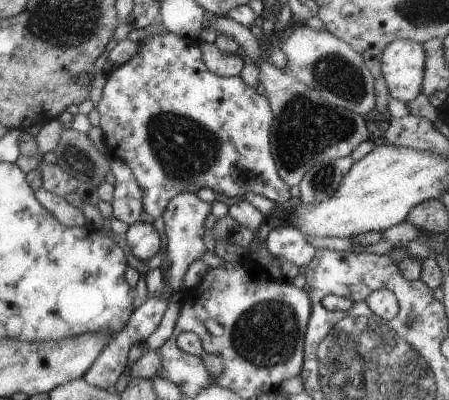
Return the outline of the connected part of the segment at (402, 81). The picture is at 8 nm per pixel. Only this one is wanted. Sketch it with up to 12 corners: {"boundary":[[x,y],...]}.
{"boundary":[[408,38],[383,49],[381,74],[391,98],[420,93],[422,45]]}

